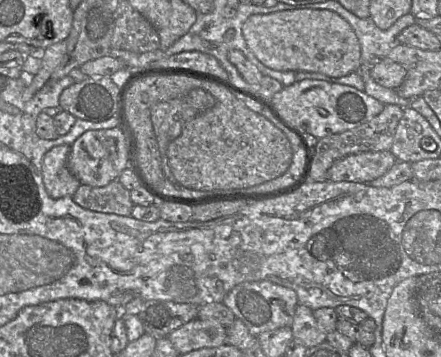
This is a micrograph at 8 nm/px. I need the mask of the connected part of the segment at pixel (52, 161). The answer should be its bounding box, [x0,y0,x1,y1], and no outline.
[43,146,82,199]

